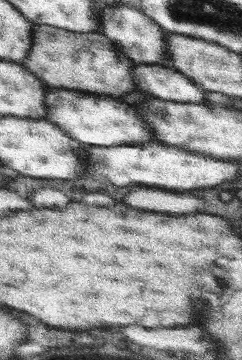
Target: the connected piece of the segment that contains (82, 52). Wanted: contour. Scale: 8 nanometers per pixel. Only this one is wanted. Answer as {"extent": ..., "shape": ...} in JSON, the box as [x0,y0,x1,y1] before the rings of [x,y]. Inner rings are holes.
{"extent":[19,25,137,97],"shape":[[[37,25],[34,28],[33,47],[37,47],[33,55],[29,53],[19,63],[32,71],[38,79],[45,79],[44,83],[51,89],[65,87],[91,94],[107,93],[113,97],[127,95],[137,89],[137,81],[132,72],[136,63],[125,56],[120,45],[112,43],[101,32],[76,33],[51,25]]]}

